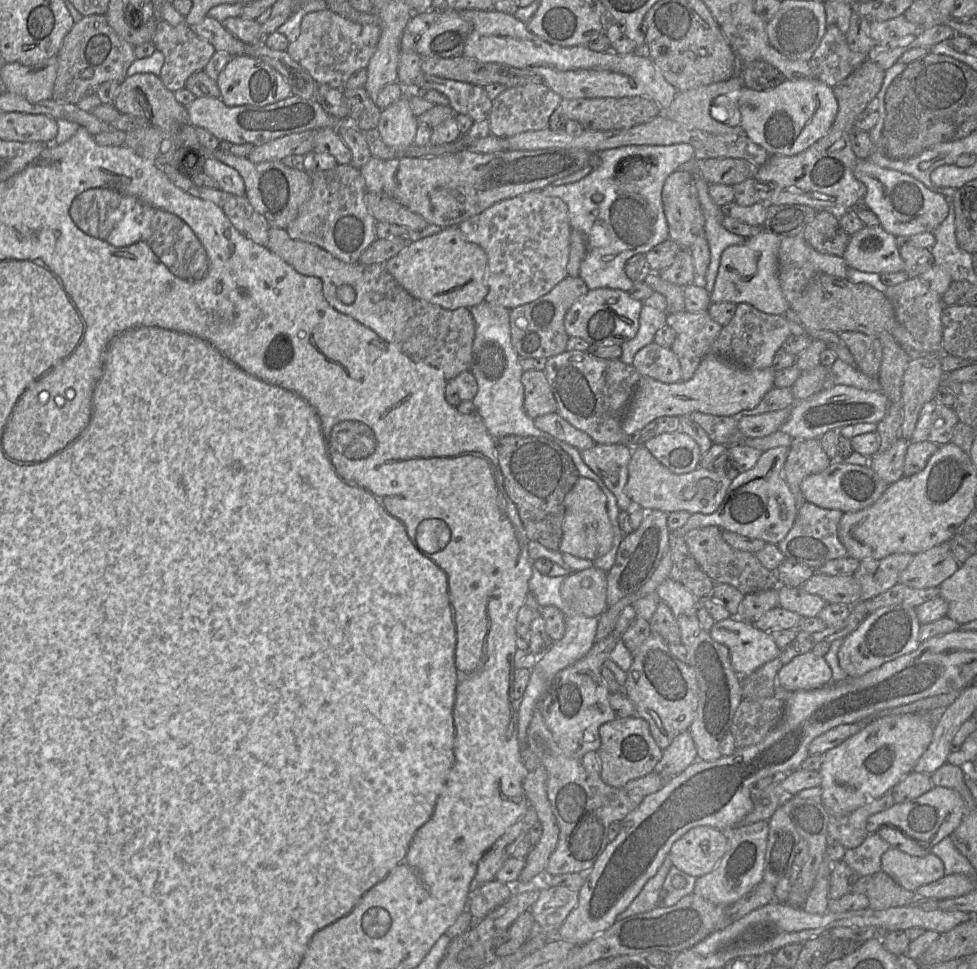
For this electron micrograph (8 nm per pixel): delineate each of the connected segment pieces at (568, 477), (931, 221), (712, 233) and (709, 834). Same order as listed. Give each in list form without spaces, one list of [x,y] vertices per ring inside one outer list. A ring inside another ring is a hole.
[[[506,435],[496,439],[496,450],[503,486],[516,505],[529,541],[559,551],[563,536],[565,497],[580,478],[571,456],[553,437]]]
[[[862,159],[856,163],[854,176],[866,186],[866,193],[862,201],[876,214],[879,225],[895,237],[933,232],[948,216],[949,206],[947,199],[930,191],[923,183],[908,174],[881,168],[868,159]]]
[[[697,176],[697,197],[705,218],[704,236],[710,251],[710,263],[705,277],[695,280],[694,283],[704,287],[710,294],[714,288],[723,251],[729,246],[743,244],[747,238],[733,234],[723,227],[724,215],[721,208],[712,201],[708,188],[709,184]]]
[[[710,826],[688,830],[674,842],[668,857],[673,866],[695,878],[711,872],[728,850],[727,834]]]

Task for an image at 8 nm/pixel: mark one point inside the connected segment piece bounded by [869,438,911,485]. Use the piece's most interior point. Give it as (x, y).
(888, 465)

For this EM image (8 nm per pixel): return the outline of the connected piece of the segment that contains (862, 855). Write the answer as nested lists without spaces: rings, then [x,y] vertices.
[[[876,832],[870,833],[861,845],[847,849],[844,861],[859,877],[881,871],[881,857],[891,847]]]

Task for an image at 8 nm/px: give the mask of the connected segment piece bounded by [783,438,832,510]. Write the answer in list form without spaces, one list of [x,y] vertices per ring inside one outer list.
[[[819,439],[795,440],[789,447],[783,467],[783,479],[797,501],[797,510],[806,502],[800,485],[804,478],[825,470],[832,460],[823,450]]]

